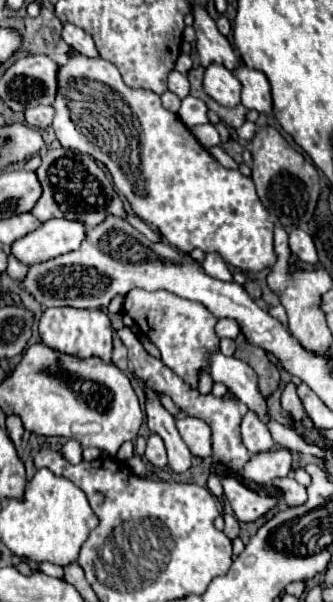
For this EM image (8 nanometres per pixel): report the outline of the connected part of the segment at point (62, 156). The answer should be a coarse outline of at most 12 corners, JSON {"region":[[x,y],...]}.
{"region":[[50,148],[36,170],[44,192],[32,214],[100,224],[124,216],[160,236],[124,212],[92,156]]}

